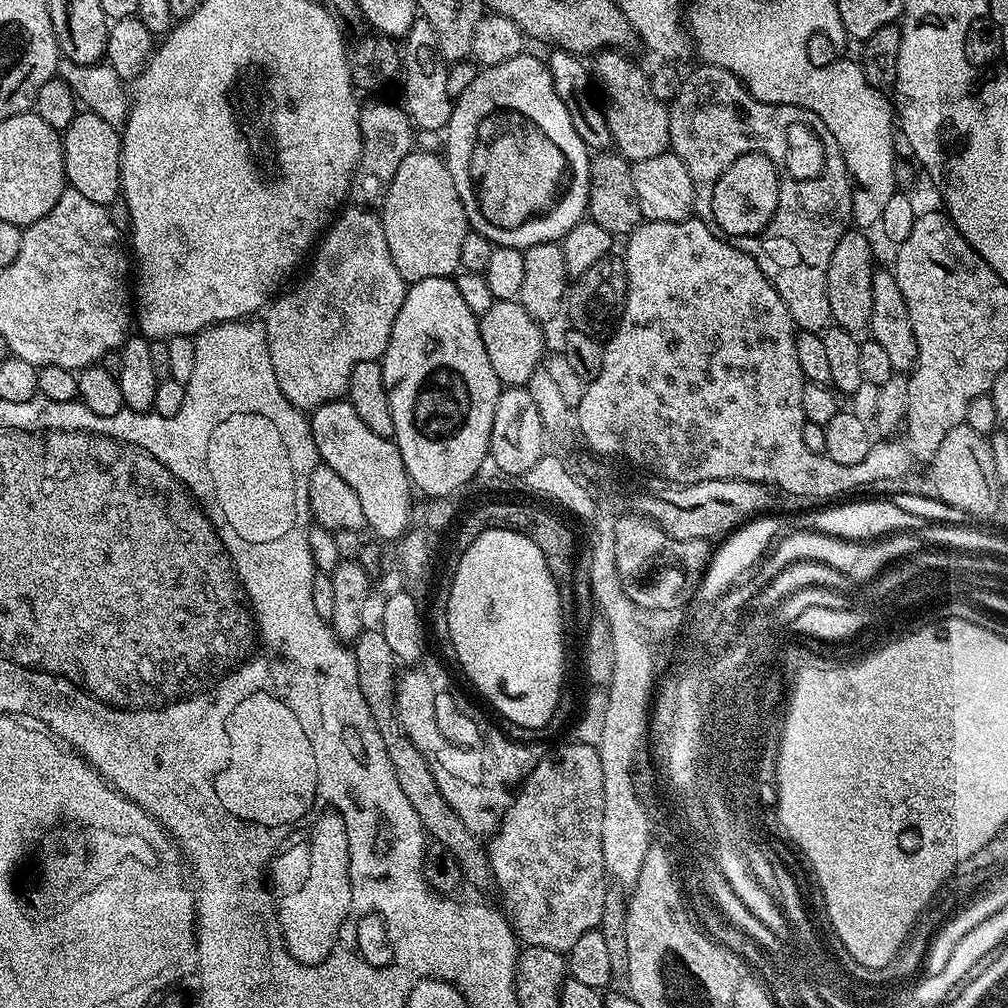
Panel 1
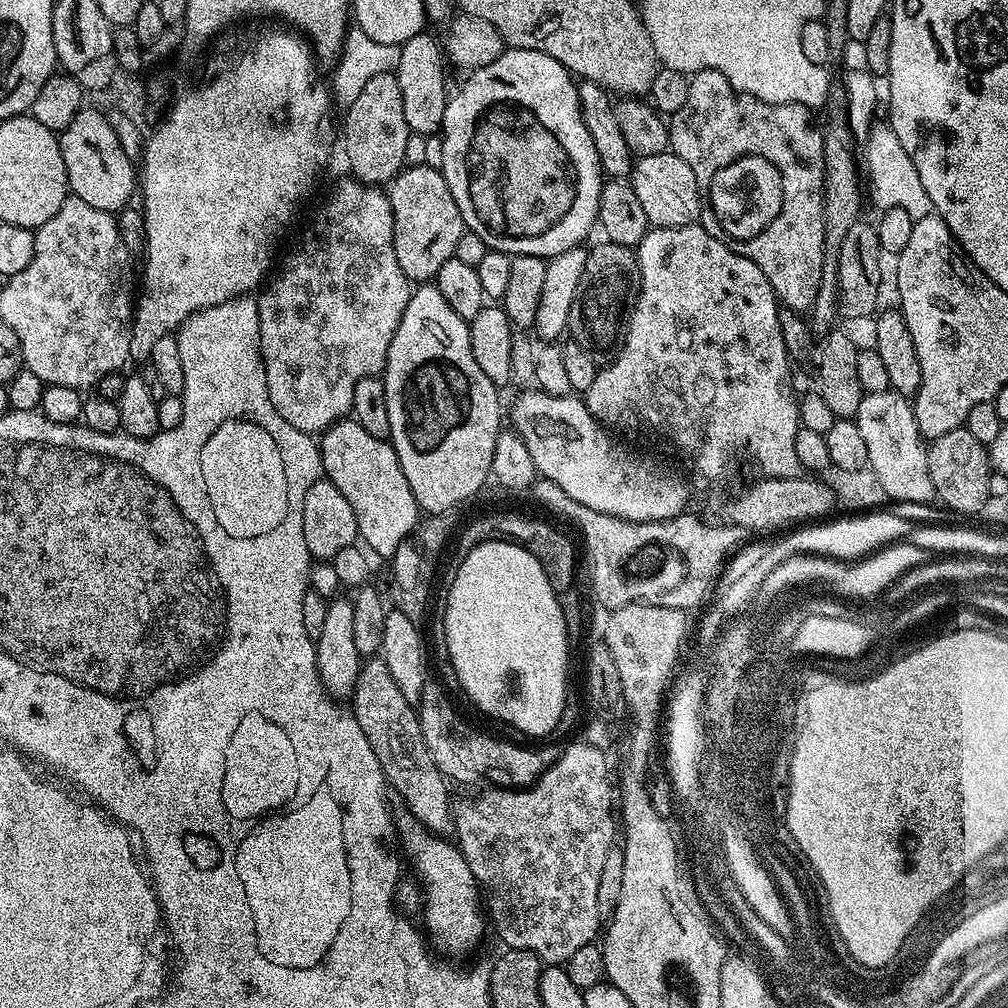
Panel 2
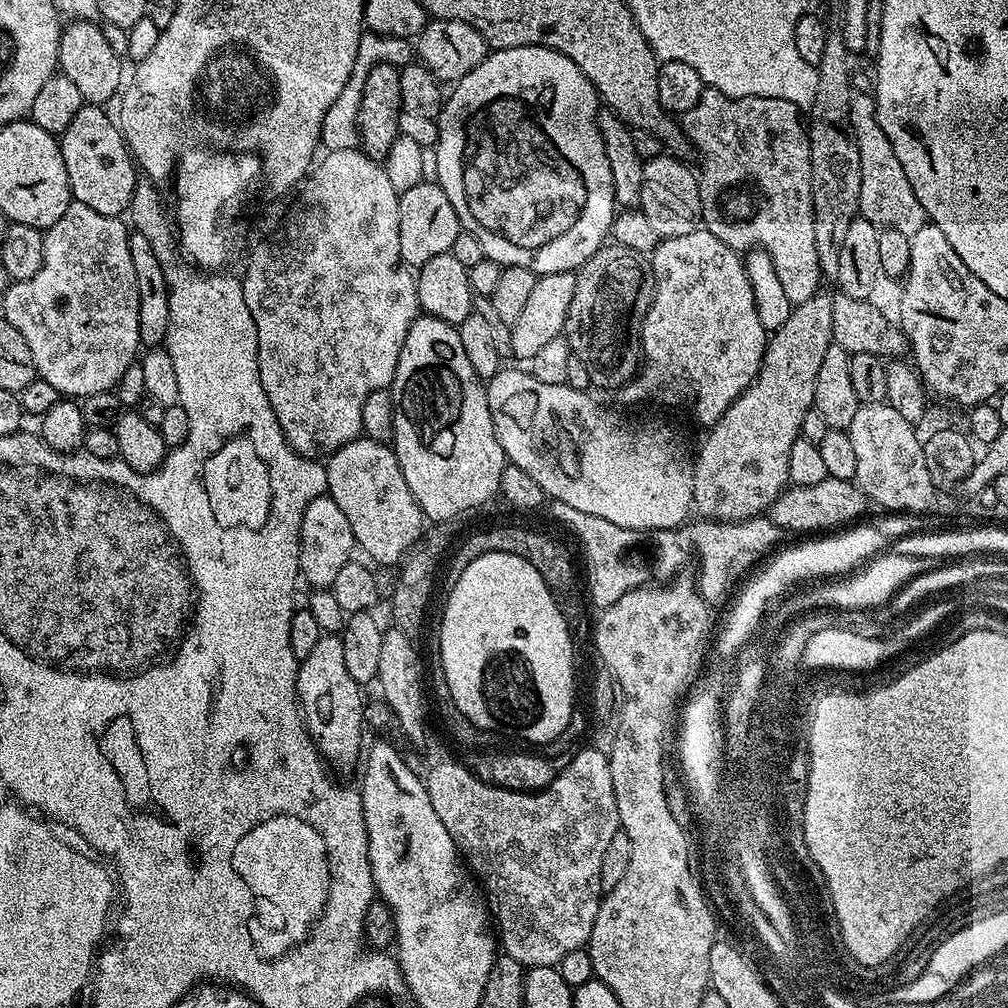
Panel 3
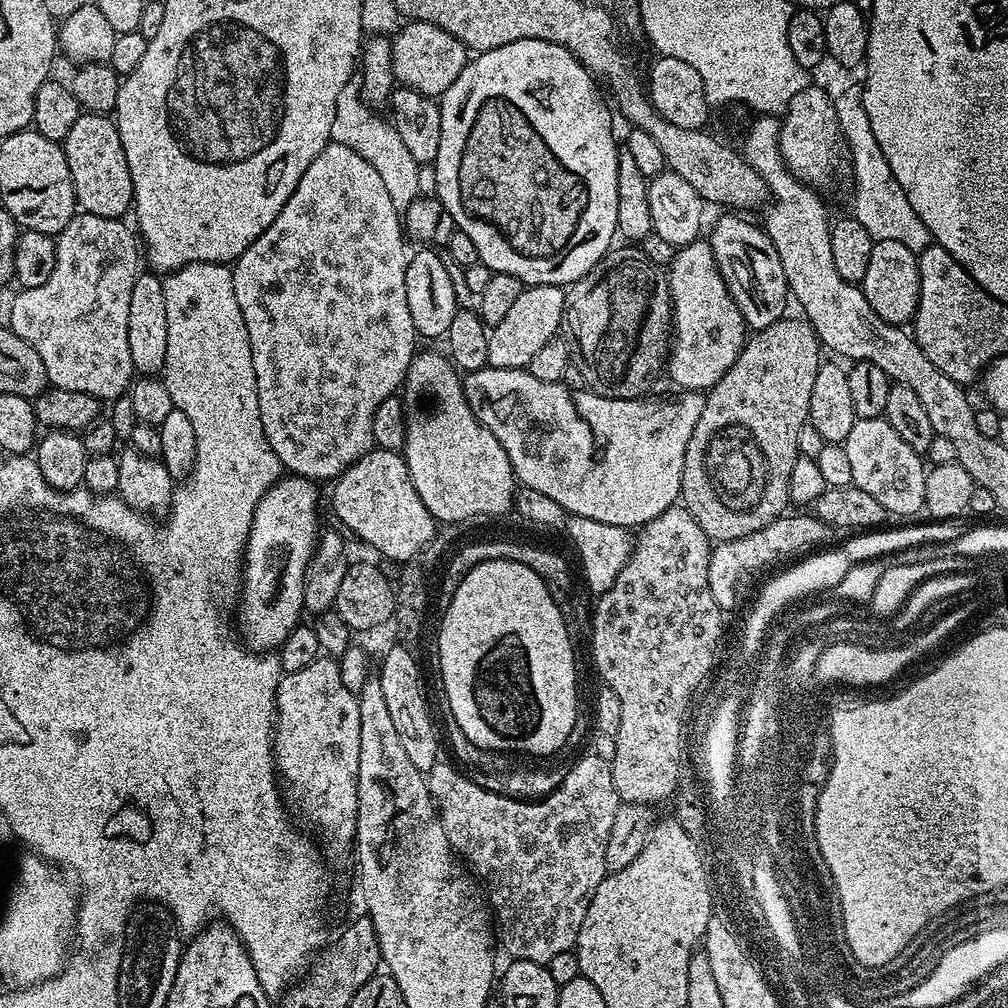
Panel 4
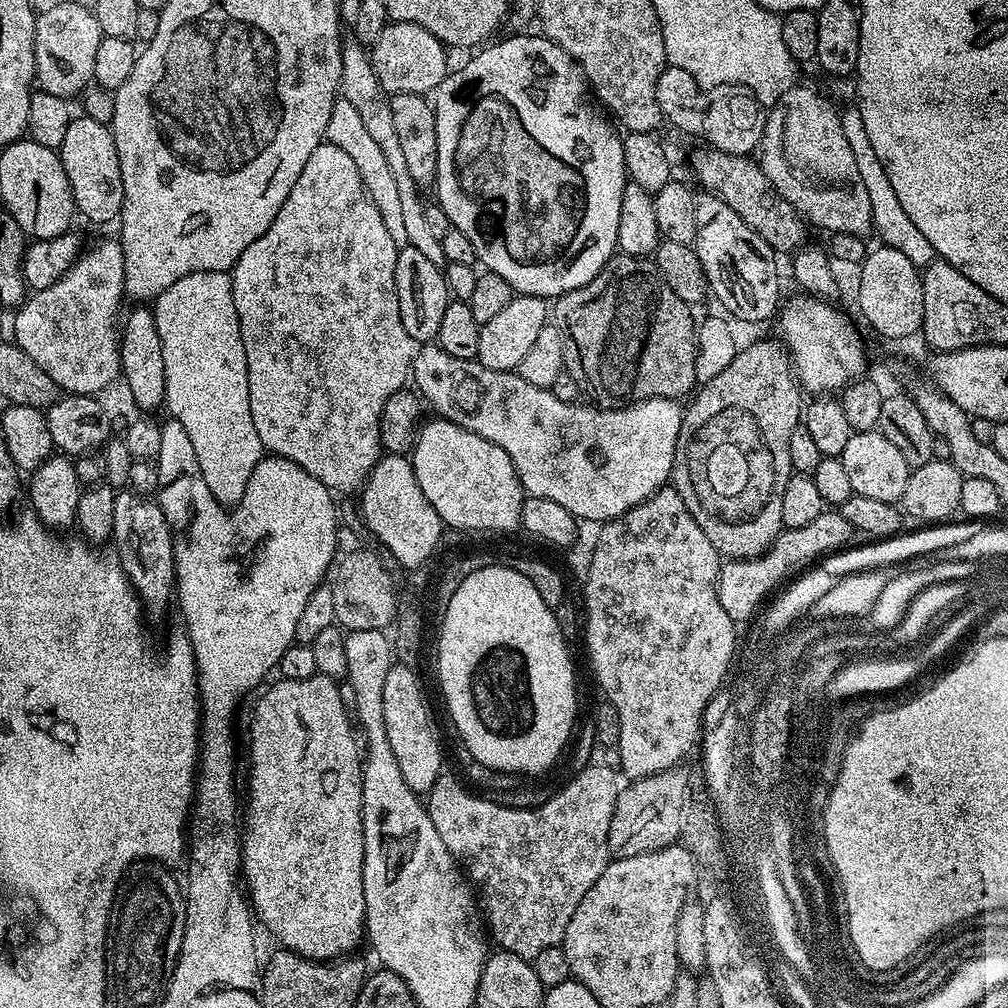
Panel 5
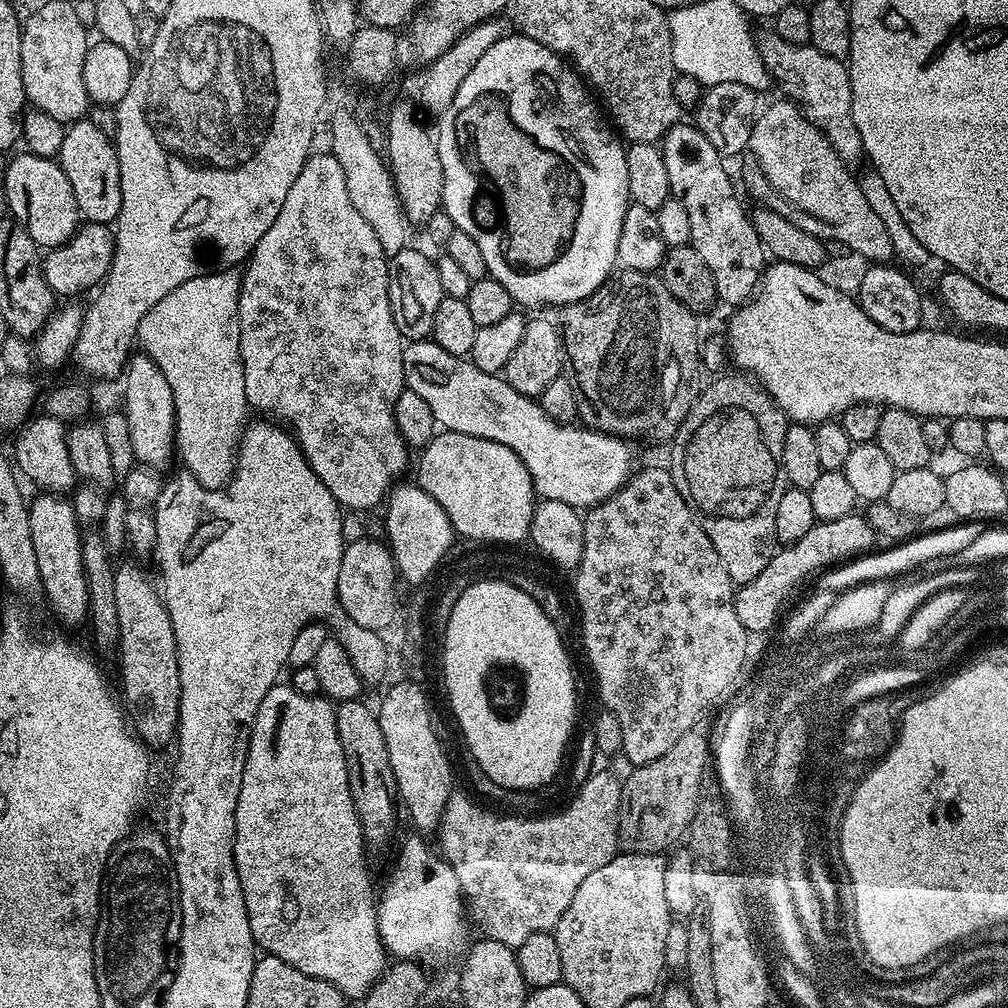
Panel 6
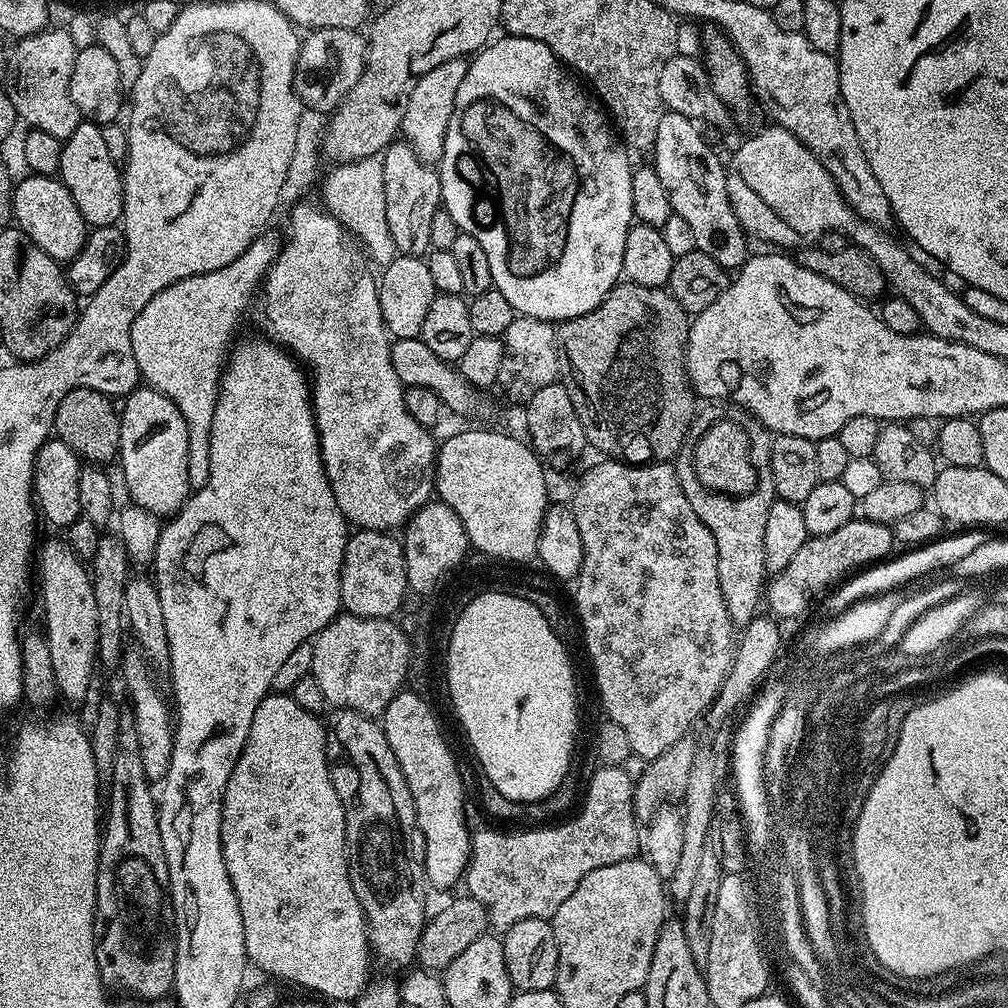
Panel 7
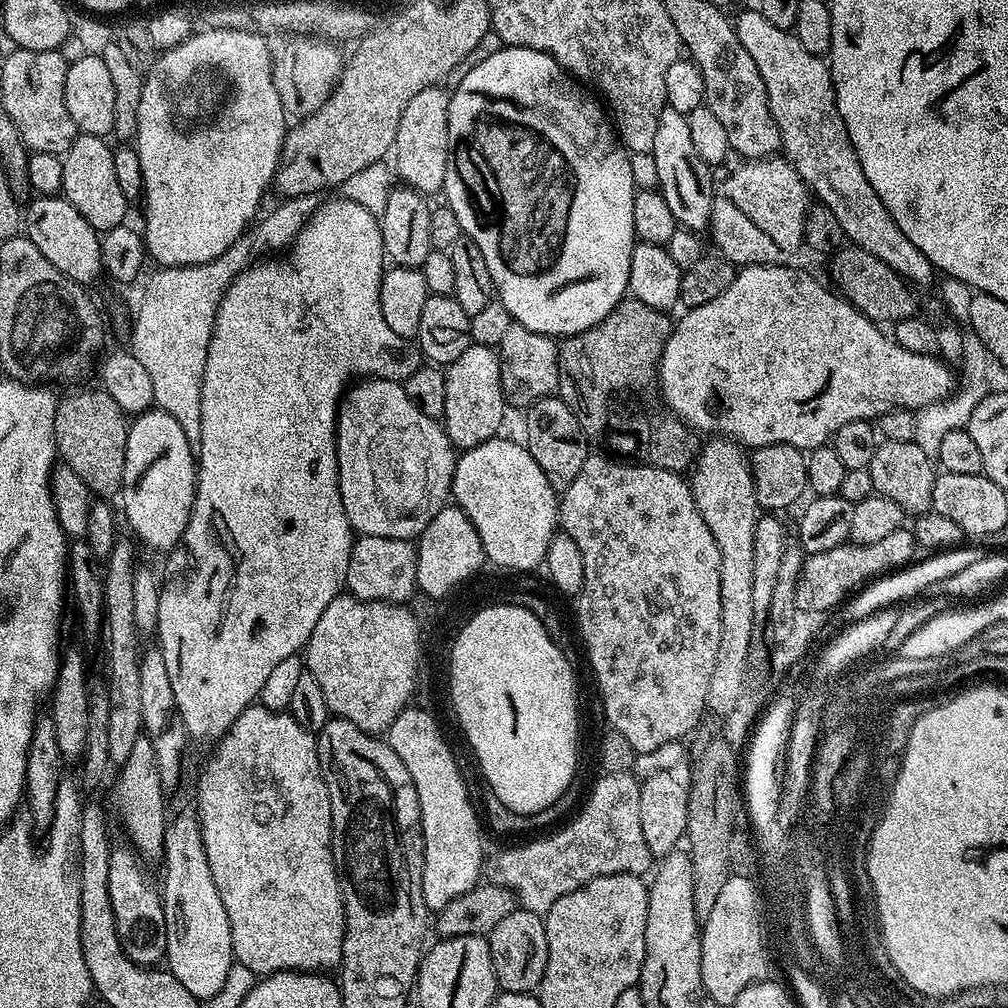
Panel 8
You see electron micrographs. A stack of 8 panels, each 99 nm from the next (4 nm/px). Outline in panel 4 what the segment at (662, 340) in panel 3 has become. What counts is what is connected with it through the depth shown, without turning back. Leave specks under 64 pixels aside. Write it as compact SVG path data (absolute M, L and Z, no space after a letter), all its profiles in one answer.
M701 238L675 249L666 271L672 295L672 334L666 376L677 384L677 389L704 392L713 388L730 366L734 366L744 348L746 325L742 310L728 293L707 239Z

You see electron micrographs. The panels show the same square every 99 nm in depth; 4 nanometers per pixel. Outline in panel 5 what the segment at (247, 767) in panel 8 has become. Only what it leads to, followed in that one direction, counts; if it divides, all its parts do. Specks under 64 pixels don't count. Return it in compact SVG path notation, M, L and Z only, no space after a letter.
M317 674L302 682L283 678L277 681L277 684L269 683L255 697L256 709L252 712L252 746L248 750L248 760L252 763L248 768L252 821L248 824L248 833L245 836L243 833L240 846L242 880L255 919L264 923L265 930L277 940L279 947L297 952L307 960L339 960L355 953L360 940L362 944L366 936L366 898L362 886L362 744L357 733L356 736L352 733L354 720L350 708L343 704L339 683L333 677Z

